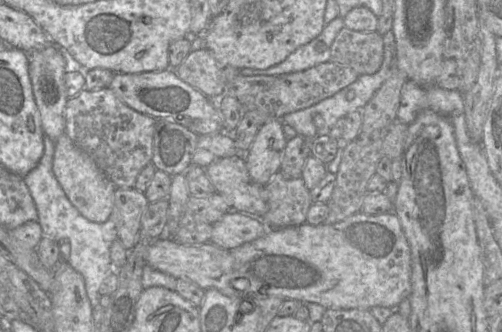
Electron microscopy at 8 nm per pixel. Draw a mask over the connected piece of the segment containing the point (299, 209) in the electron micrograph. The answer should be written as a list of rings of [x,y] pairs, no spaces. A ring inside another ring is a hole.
[[[280,171],[265,186],[267,212],[260,218],[268,230],[304,224],[312,205],[303,179],[289,179]]]

